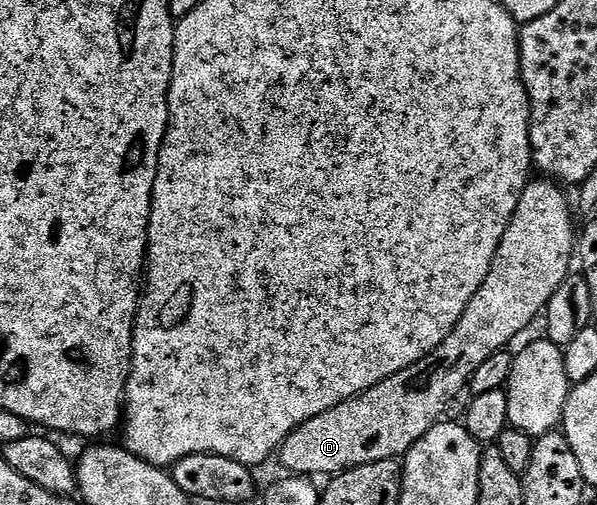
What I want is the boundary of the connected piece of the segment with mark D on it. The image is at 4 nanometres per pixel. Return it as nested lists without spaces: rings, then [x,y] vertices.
[[[531,180],[527,182],[524,192],[520,196],[520,204],[516,208],[516,212],[512,216],[512,220],[508,224],[508,228],[504,232],[504,236],[500,240],[500,248],[496,248],[496,256],[492,260],[492,268],[488,272],[488,276],[484,276],[484,284],[480,284],[480,288],[476,292],[476,296],[472,296],[472,300],[464,308],[464,312],[460,316],[460,320],[452,328],[452,332],[442,341],[433,352],[428,356],[424,356],[416,364],[412,364],[408,368],[404,368],[400,372],[396,372],[392,376],[385,378],[380,384],[376,384],[372,388],[365,390],[363,394],[357,394],[354,398],[344,400],[340,404],[336,404],[336,408],[332,408],[328,412],[324,412],[320,416],[316,416],[312,420],[308,420],[303,426],[298,426],[294,429],[293,434],[289,434],[284,441],[282,441],[282,449],[280,451],[280,459],[282,458],[283,471],[289,472],[291,475],[307,475],[317,476],[316,474],[326,474],[325,476],[333,476],[335,474],[342,474],[346,470],[351,470],[357,466],[364,464],[372,464],[380,460],[388,460],[393,458],[395,460],[401,459],[406,451],[413,448],[417,442],[427,434],[433,426],[443,417],[442,414],[446,410],[446,405],[457,396],[461,390],[467,389],[472,372],[476,372],[476,368],[480,368],[480,364],[484,364],[484,360],[488,360],[488,356],[492,356],[496,352],[506,350],[509,347],[509,342],[517,336],[521,330],[526,330],[534,322],[534,317],[541,315],[546,309],[546,305],[552,300],[552,296],[557,290],[562,287],[562,283],[567,281],[570,270],[570,258],[575,257],[576,254],[576,230],[574,234],[574,222],[570,219],[570,206],[566,203],[566,194],[561,185],[553,180]]]

